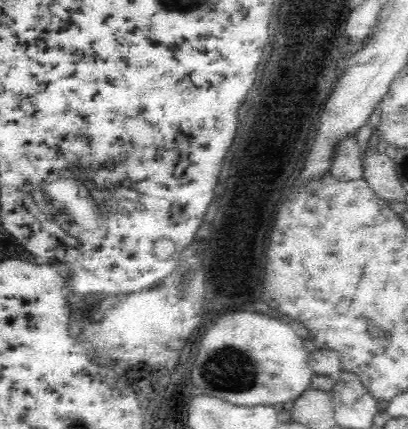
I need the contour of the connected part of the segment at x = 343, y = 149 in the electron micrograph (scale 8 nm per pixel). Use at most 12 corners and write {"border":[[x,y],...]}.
{"border":[[347,137],[335,149],[329,167],[339,181],[363,177],[356,137]]}

